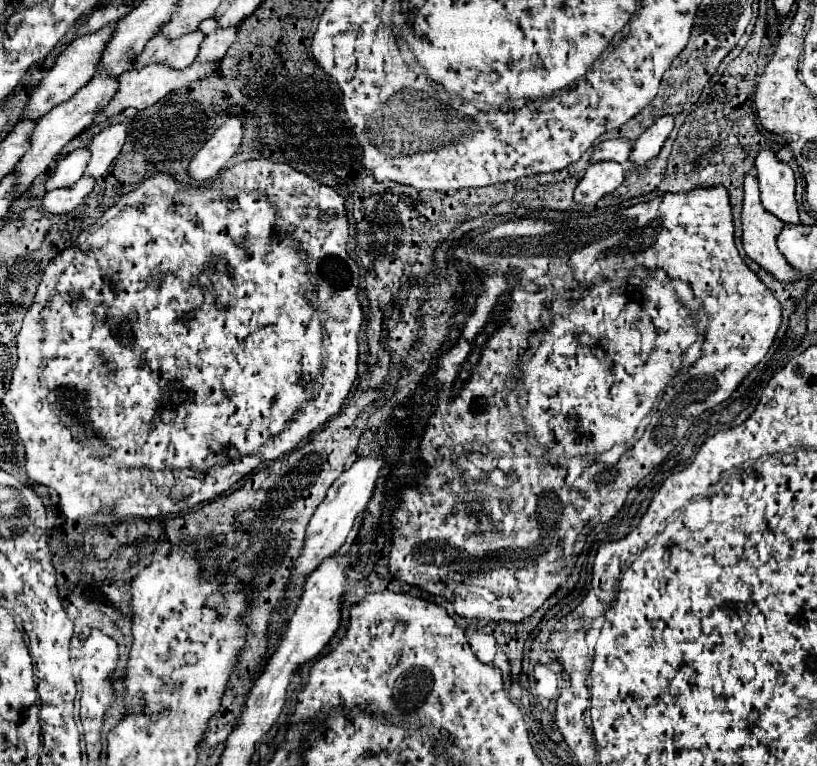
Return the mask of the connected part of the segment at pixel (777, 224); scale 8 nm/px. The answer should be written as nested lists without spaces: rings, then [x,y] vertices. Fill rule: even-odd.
[[[746,174],[746,178],[744,178],[744,206],[742,206],[742,246],[744,246],[744,252],[756,264],[760,264],[764,270],[774,274],[778,280],[792,282],[794,270],[776,246],[776,236],[780,234],[782,226],[784,226],[784,222],[780,222],[780,218],[776,218],[774,214],[764,210],[764,206],[760,202],[760,192],[758,192],[758,180],[752,174]]]

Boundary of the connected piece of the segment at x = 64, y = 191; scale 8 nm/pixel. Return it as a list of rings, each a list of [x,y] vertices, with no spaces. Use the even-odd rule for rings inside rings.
[[[84,176],[80,182],[76,182],[74,186],[66,186],[66,188],[56,188],[46,192],[42,208],[46,212],[52,214],[64,214],[74,210],[94,188],[94,178],[92,176]]]

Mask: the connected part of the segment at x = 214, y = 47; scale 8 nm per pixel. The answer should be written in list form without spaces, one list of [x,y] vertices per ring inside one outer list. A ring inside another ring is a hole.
[[[240,24],[228,26],[228,28],[218,28],[216,32],[206,36],[206,42],[202,42],[200,52],[198,52],[198,62],[212,62],[212,60],[222,60],[226,50],[236,42],[240,32]]]

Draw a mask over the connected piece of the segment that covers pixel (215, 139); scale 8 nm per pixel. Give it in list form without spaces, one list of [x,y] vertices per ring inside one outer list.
[[[230,116],[192,158],[188,166],[190,176],[194,180],[214,178],[226,166],[226,162],[240,150],[242,138],[244,138],[242,120],[238,116]]]

